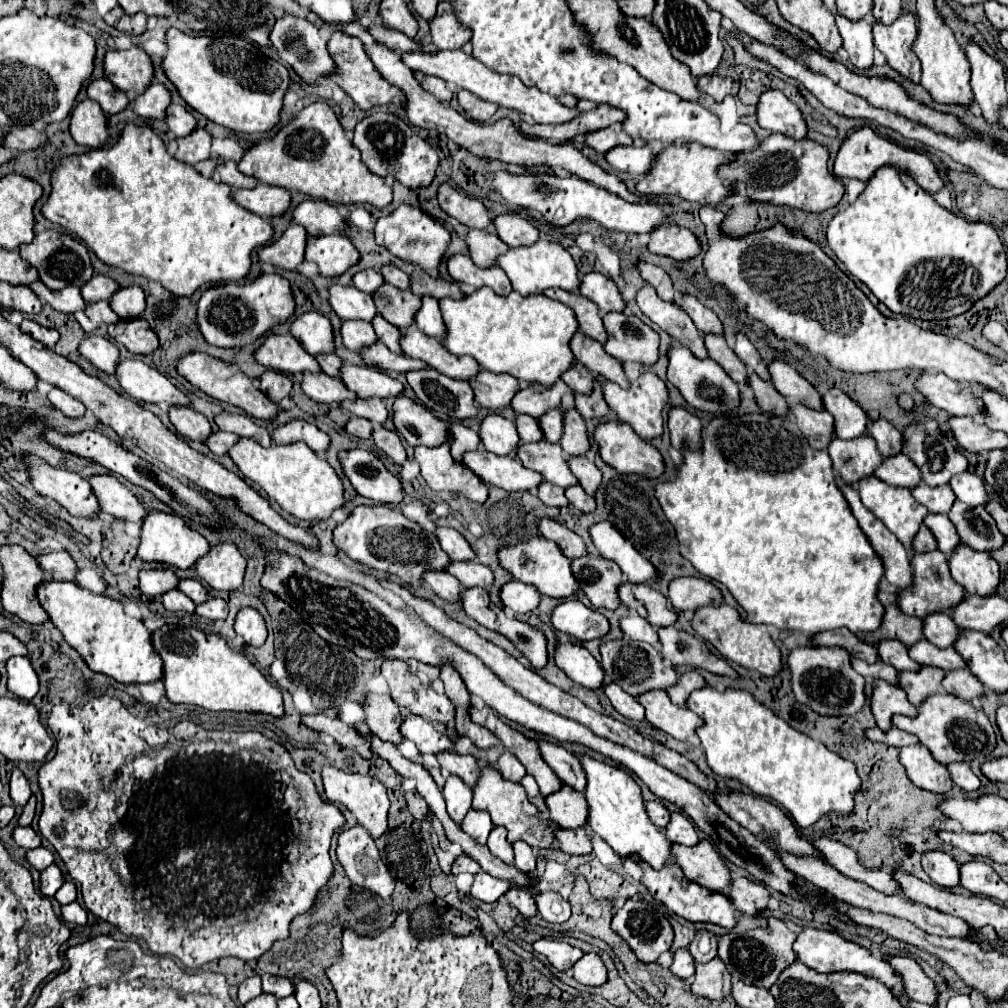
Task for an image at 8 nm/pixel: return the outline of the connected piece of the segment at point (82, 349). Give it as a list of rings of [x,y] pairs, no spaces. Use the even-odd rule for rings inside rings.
[[[88,334],[80,346],[78,346],[78,352],[88,358],[98,370],[106,372],[106,374],[114,374],[116,372],[116,364],[120,360],[120,352],[116,348],[114,342],[110,342],[108,338],[102,338],[102,336],[94,336],[94,334]]]

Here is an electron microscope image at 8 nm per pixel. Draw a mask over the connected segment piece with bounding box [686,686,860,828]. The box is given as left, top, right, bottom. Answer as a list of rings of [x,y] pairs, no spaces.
[[[704,686],[704,688],[694,690],[688,696],[686,708],[696,712],[704,722],[696,730],[696,734],[700,738],[700,742],[702,742],[704,752],[706,752],[708,766],[718,776],[740,780],[756,796],[772,798],[776,804],[780,804],[792,816],[792,820],[800,828],[812,826],[818,818],[822,818],[830,810],[846,814],[846,812],[850,812],[854,808],[854,794],[856,794],[856,790],[860,786],[860,778],[856,774],[854,764],[844,760],[836,752],[828,750],[822,742],[816,742],[816,740],[808,738],[806,734],[802,734],[802,732],[794,730],[792,726],[788,726],[770,708],[756,702],[750,692],[734,690],[734,688],[726,688],[726,690],[720,692],[720,690],[712,688],[712,686]]]

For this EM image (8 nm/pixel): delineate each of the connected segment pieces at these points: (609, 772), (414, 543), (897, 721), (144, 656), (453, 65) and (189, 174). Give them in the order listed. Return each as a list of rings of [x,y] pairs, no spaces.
[[[580,756],[580,762],[588,778],[586,800],[590,806],[590,814],[588,814],[590,828],[624,858],[636,856],[640,862],[646,862],[654,870],[664,868],[666,864],[676,864],[676,860],[672,858],[672,842],[666,838],[666,834],[660,828],[656,828],[650,822],[644,808],[642,790],[636,784],[636,780],[626,770],[608,766],[588,756]]]
[[[382,504],[356,506],[348,514],[348,518],[334,528],[334,544],[340,550],[344,550],[352,560],[368,568],[394,574],[408,584],[418,584],[426,570],[444,570],[444,566],[450,560],[474,560],[476,558],[466,538],[454,528],[438,526],[436,536],[434,536],[430,532],[424,532],[416,522],[408,520],[398,508],[390,508]]]
[[[944,690],[928,696],[924,704],[918,706],[918,716],[892,716],[892,724],[910,734],[916,734],[918,740],[932,752],[940,764],[950,762],[972,762],[974,758],[986,758],[996,748],[996,734],[988,716],[982,710],[976,710],[970,702],[960,700]]]
[[[42,582],[38,600],[50,614],[52,624],[64,634],[64,640],[80,652],[94,672],[102,672],[122,684],[162,680],[164,664],[154,650],[152,632],[148,632],[140,618],[128,616],[118,600],[92,594],[74,582]]]
[[[444,50],[444,52],[434,52],[434,54],[410,52],[410,54],[404,54],[402,60],[412,70],[420,70],[424,74],[438,76],[438,78],[442,78],[446,82],[456,84],[458,88],[470,90],[478,98],[484,98],[484,100],[494,102],[494,104],[500,104],[504,108],[516,108],[518,112],[532,116],[540,124],[564,124],[564,122],[568,122],[568,120],[578,116],[576,108],[568,108],[568,106],[560,104],[556,98],[540,92],[538,88],[524,86],[520,80],[516,80],[516,76],[506,76],[506,74],[492,72],[490,68],[480,64],[480,60],[476,60],[472,54],[466,54],[464,50]]]
[[[126,124],[122,130],[120,130],[120,138],[114,146],[110,148],[100,148],[100,150],[88,150],[84,154],[74,154],[74,156],[66,156],[66,158],[60,158],[56,160],[54,164],[54,170],[52,170],[52,192],[50,192],[50,198],[46,200],[46,204],[40,208],[42,214],[50,220],[50,222],[56,222],[60,224],[66,232],[78,236],[88,248],[94,250],[94,254],[108,266],[118,266],[130,274],[138,274],[138,276],[144,276],[148,280],[158,280],[162,282],[164,288],[168,288],[172,294],[176,296],[192,296],[194,290],[206,282],[236,282],[240,278],[244,278],[248,274],[248,268],[250,268],[250,252],[252,248],[256,246],[262,246],[262,244],[268,244],[272,240],[272,226],[270,226],[270,220],[266,218],[260,218],[252,212],[248,212],[246,208],[238,206],[234,200],[232,200],[232,188],[228,184],[222,184],[222,182],[214,182],[212,178],[204,178],[200,172],[196,172],[192,166],[184,164],[184,162],[178,162],[174,156],[170,156],[166,152],[166,146],[164,142],[148,128],[148,126],[136,126],[136,124]]]

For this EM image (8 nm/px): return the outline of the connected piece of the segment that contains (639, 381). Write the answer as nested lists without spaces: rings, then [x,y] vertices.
[[[642,372],[634,382],[630,382],[630,388],[624,390],[618,384],[606,382],[604,384],[604,400],[610,406],[610,410],[626,424],[634,428],[634,432],[644,438],[652,440],[662,434],[662,408],[668,402],[668,390],[666,384],[652,372]]]

